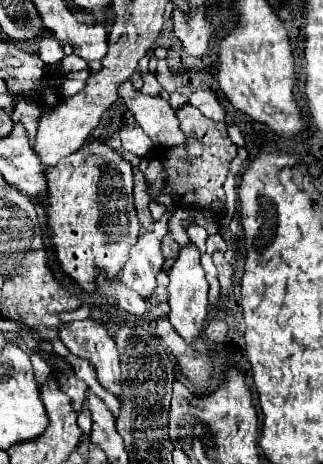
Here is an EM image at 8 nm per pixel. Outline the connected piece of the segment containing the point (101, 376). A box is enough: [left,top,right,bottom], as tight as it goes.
[59,318,121,396]

